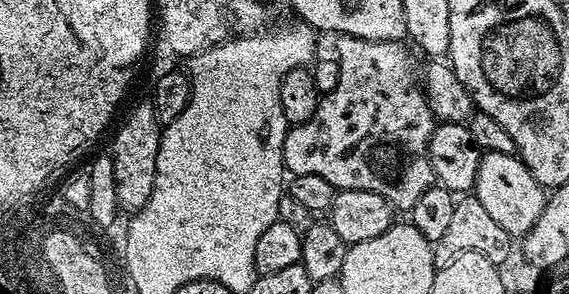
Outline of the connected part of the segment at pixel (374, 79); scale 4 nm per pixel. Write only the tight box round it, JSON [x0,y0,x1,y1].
[283,36,437,212]

